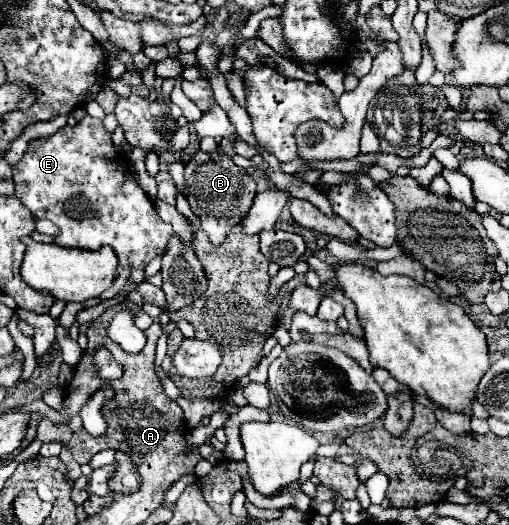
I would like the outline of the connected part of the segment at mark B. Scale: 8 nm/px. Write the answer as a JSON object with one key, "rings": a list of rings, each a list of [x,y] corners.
{"rings":[[[222,140],[222,144],[218,146],[218,154],[206,154],[206,152],[198,152],[190,162],[186,162],[186,186],[188,186],[188,202],[190,208],[196,216],[200,216],[202,220],[202,230],[208,234],[212,244],[222,244],[228,230],[238,224],[246,214],[248,208],[252,206],[252,200],[256,196],[256,182],[254,178],[246,172],[240,170],[230,156],[236,154],[232,142]]]}

